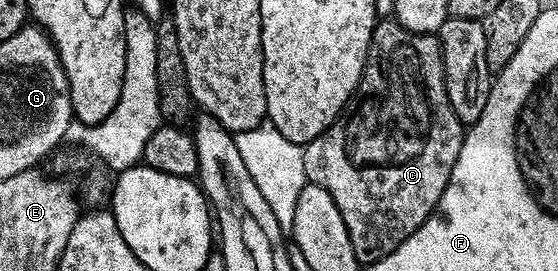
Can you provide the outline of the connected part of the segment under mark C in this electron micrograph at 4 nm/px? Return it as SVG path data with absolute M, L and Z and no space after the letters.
M382 17L374 25L374 32L370 38L368 53L366 54L366 64L358 82L356 98L345 117L335 119L328 130L320 133L311 143L303 146L304 173L307 177L312 177L313 182L320 184L324 189L328 189L332 201L336 201L336 209L340 209L340 213L344 217L344 225L348 229L348 237L354 242L355 251L359 253L365 253L365 251L385 253L397 249L409 235L416 233L416 229L420 229L420 225L424 225L424 221L429 215L437 211L440 197L450 183L450 174L456 165L456 157L460 157L463 138L464 124L456 117L456 113L448 101L442 46L438 44L437 34L421 35L420 33L412 33L408 29L404 29L404 25L400 25L397 19Z

